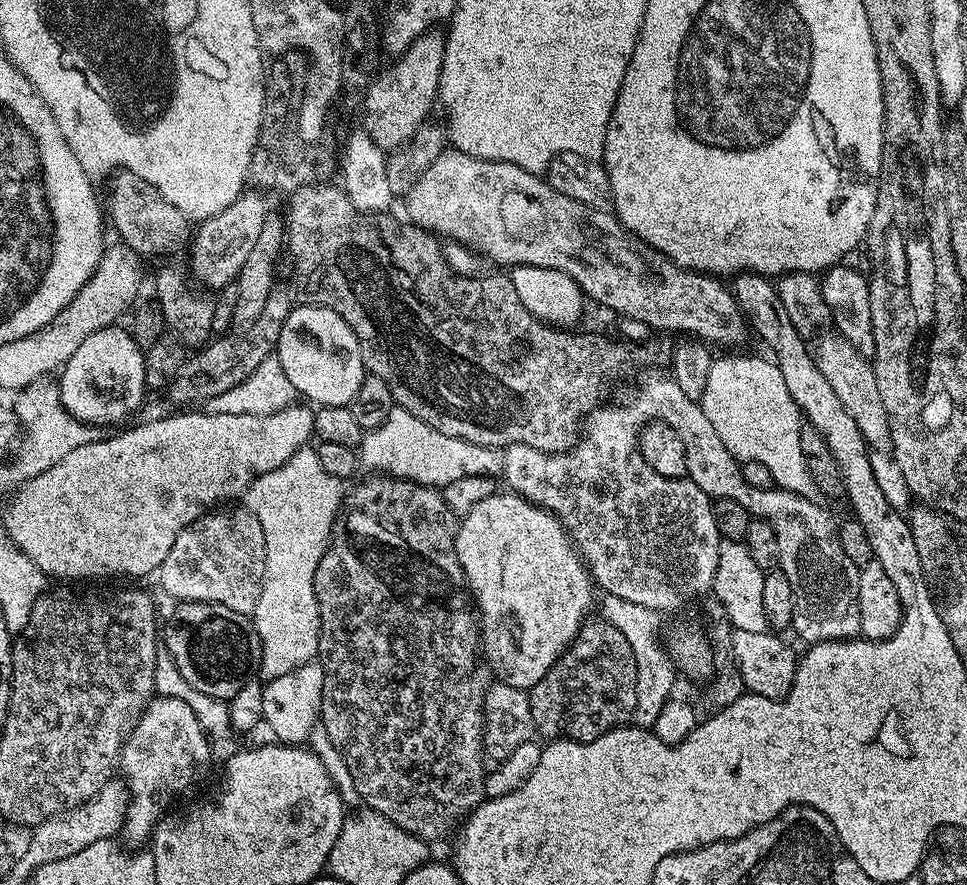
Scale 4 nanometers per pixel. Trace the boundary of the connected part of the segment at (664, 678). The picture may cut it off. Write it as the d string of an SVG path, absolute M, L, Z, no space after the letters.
M605 595L603 599L604 601L601 604L599 601L598 604L599 615L614 626L618 626L618 630L622 630L626 642L630 642L630 650L634 650L638 702L634 706L631 723L635 727L650 730L654 726L655 720L658 719L662 706L666 706L666 702L673 699L672 687L676 684L676 676L678 677L678 669L673 664L671 656L668 655L662 632L660 636L659 630L656 629L656 623L662 620L661 613L611 595Z

